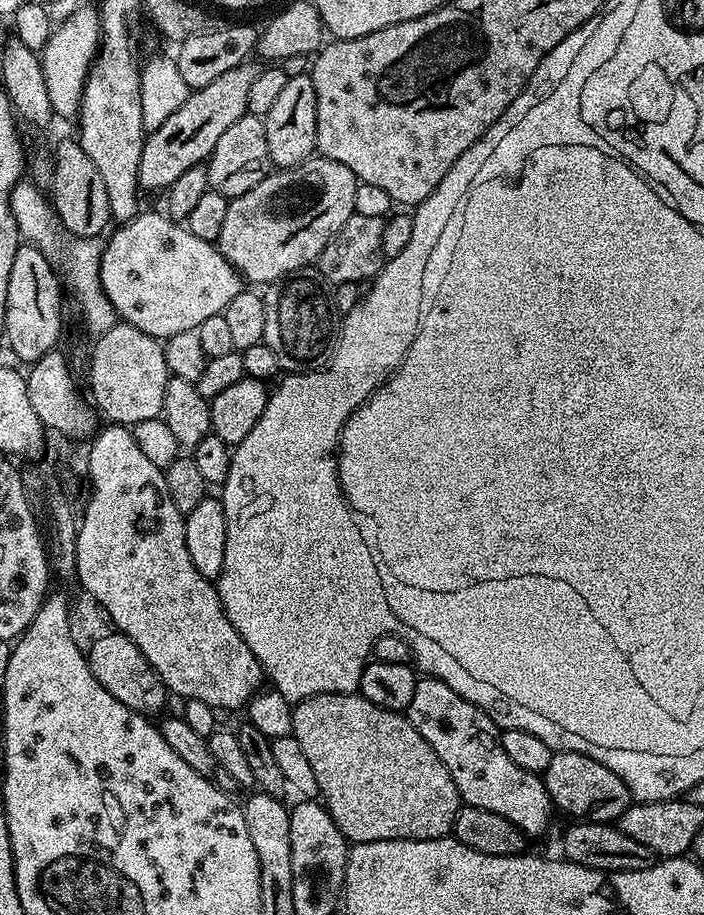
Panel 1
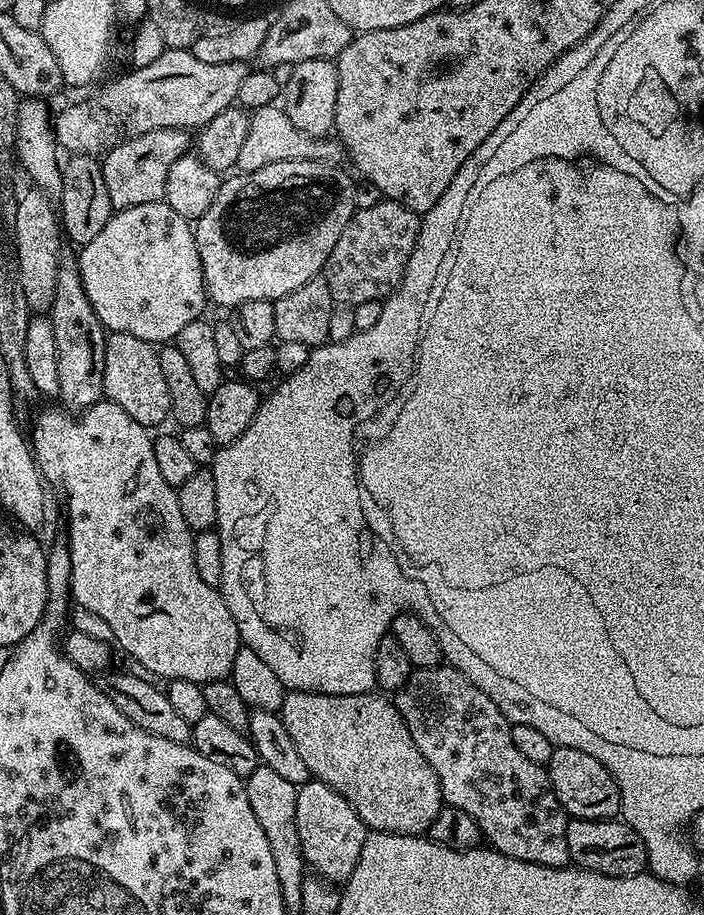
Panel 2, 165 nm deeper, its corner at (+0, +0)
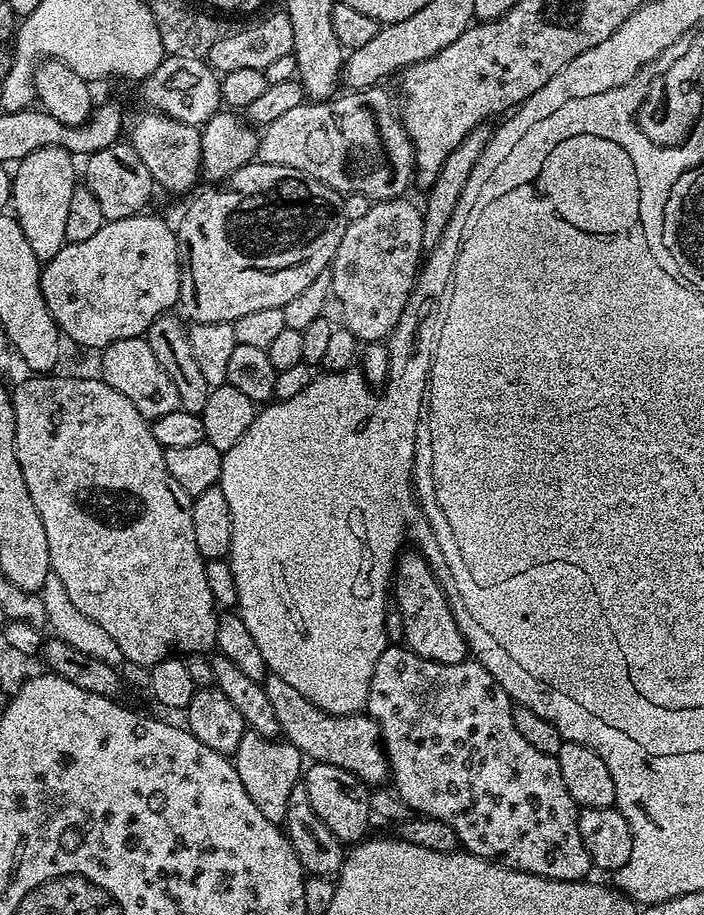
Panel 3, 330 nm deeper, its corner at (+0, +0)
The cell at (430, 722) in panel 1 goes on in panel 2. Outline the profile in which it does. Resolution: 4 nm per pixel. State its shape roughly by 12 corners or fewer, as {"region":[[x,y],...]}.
{"region":[[466,674],[394,703],[445,805],[495,851],[569,863],[547,767]]}

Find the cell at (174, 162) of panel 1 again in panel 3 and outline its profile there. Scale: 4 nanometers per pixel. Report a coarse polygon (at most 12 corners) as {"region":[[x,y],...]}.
{"region":[[131,143],[93,152],[83,183],[105,221],[147,209],[152,175]]}

